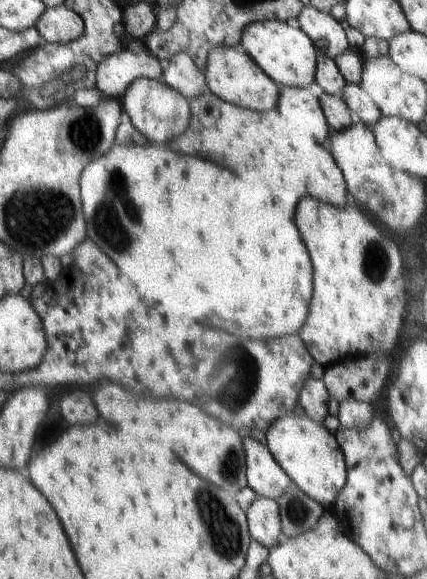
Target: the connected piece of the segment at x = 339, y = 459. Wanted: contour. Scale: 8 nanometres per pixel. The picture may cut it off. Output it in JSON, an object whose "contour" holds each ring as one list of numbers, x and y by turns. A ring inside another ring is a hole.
{"contour":[[293,412,271,423,266,439,271,455,291,481,324,508,331,506,346,482,346,463,335,436,307,415]]}

